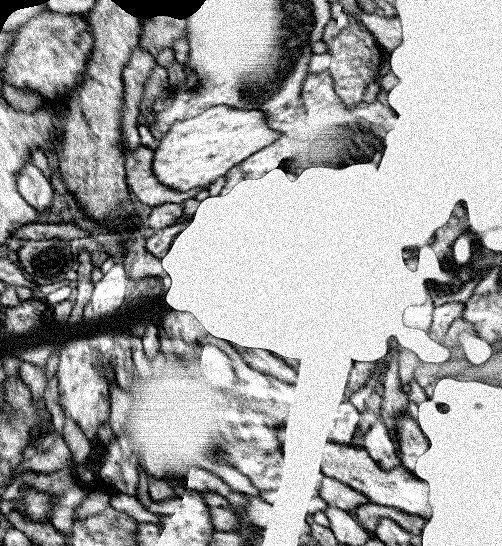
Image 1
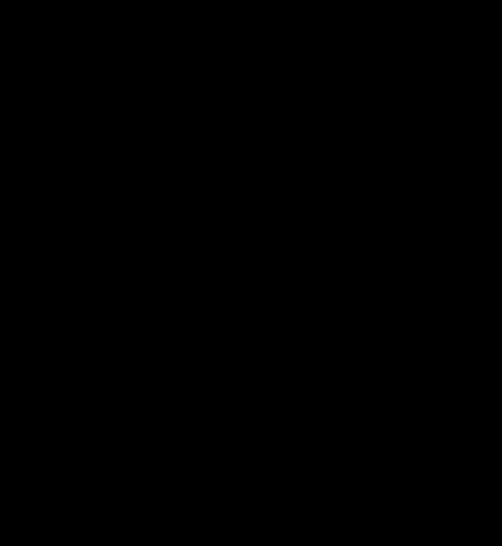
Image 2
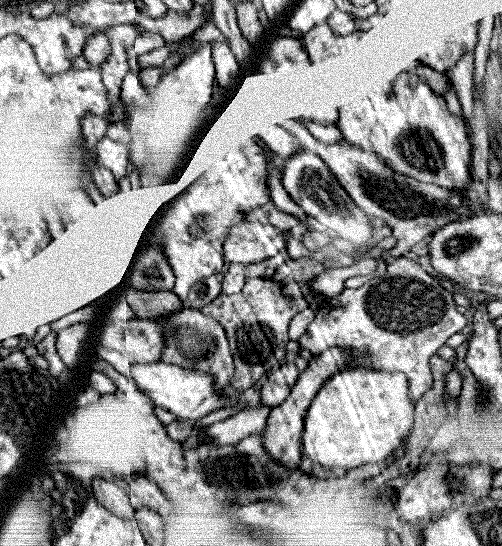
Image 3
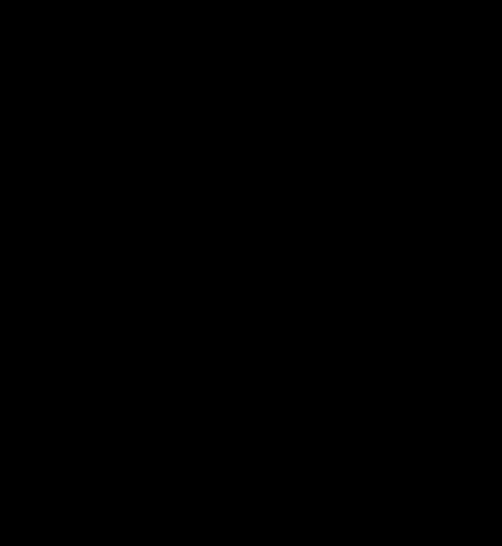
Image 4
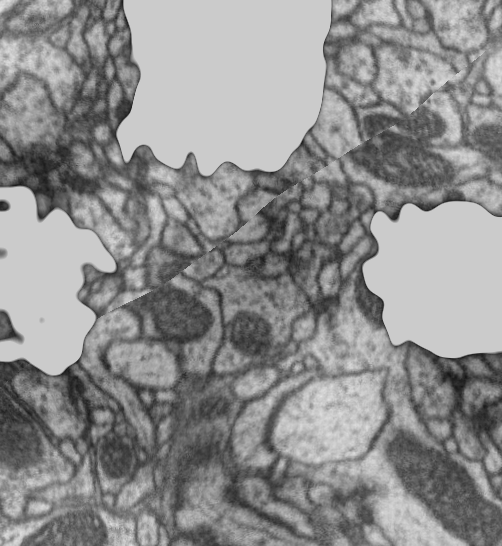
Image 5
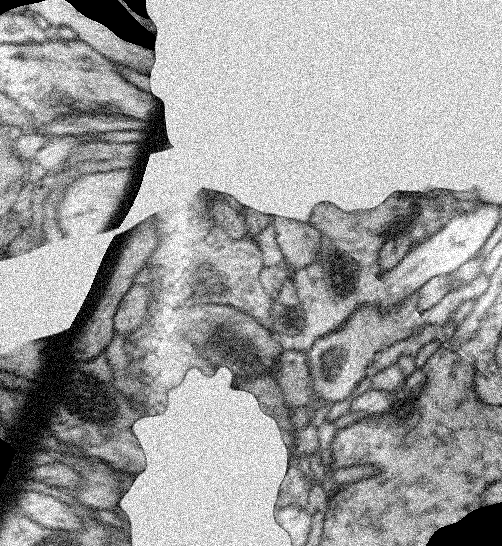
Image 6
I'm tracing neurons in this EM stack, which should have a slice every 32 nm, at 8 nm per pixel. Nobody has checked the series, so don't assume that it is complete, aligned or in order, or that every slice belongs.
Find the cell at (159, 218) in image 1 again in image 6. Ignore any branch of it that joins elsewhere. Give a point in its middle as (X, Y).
(131, 312)

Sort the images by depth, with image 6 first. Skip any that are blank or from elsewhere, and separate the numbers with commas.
6, 3, 5, 1

